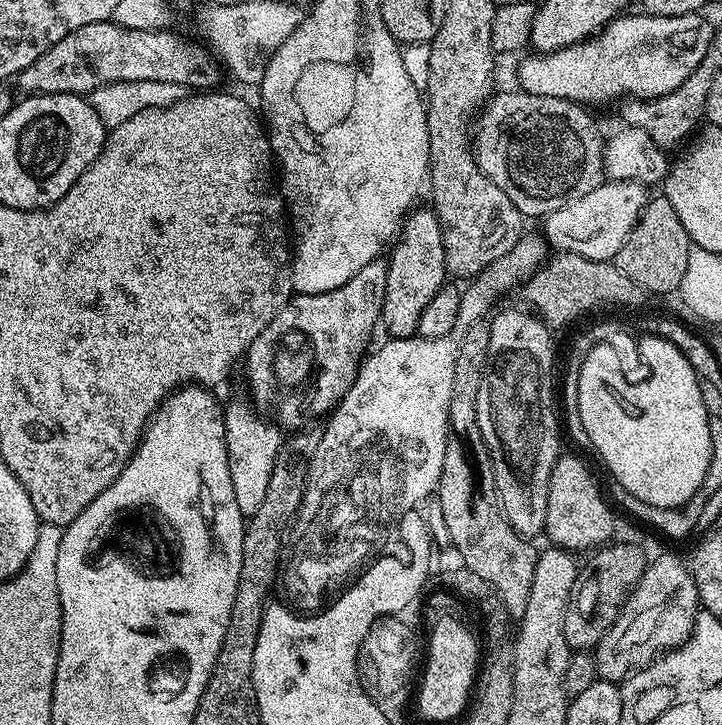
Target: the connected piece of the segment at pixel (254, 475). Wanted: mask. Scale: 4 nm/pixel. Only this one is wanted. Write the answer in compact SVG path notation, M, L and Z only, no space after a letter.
M247 399L244 400L232 400L226 404L224 429L234 498L238 501L238 510L242 510L245 517L249 517L256 513L258 506L262 506L266 499L270 474L274 474L274 458L278 458L278 450L284 445L285 437L271 419L265 418Z

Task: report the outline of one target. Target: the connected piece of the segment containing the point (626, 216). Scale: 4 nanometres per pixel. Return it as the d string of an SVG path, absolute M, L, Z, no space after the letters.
M608 180L590 190L590 194L582 194L582 198L543 217L542 235L557 253L573 252L591 260L615 261L622 242L626 242L630 230L634 230L649 199L650 192L645 185L633 180Z

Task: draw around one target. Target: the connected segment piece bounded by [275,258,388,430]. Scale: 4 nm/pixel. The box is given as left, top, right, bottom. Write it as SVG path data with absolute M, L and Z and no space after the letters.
M377 258L362 266L362 270L358 270L350 282L329 292L309 295L312 299L312 338L306 342L298 334L288 334L288 352L282 354L286 360L280 360L278 368L280 380L288 384L290 390L282 392L284 396L280 400L280 417L275 421L281 429L303 429L307 425L304 423L311 416L323 417L344 399L348 388L356 381L356 373L369 351L368 339L380 324L387 281L388 261Z

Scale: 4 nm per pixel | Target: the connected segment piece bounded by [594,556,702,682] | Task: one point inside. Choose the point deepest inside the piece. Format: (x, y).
(659, 616)

